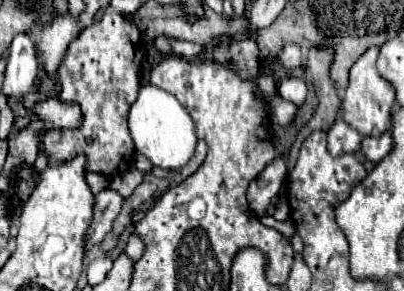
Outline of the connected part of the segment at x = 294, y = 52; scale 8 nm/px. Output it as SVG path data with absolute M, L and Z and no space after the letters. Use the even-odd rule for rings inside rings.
M297 44L285 46L283 52L281 52L281 56L279 56L279 60L281 60L281 64L283 64L287 70L289 70L289 68L297 68L297 66L301 66L301 62L303 62L301 48L299 48Z

